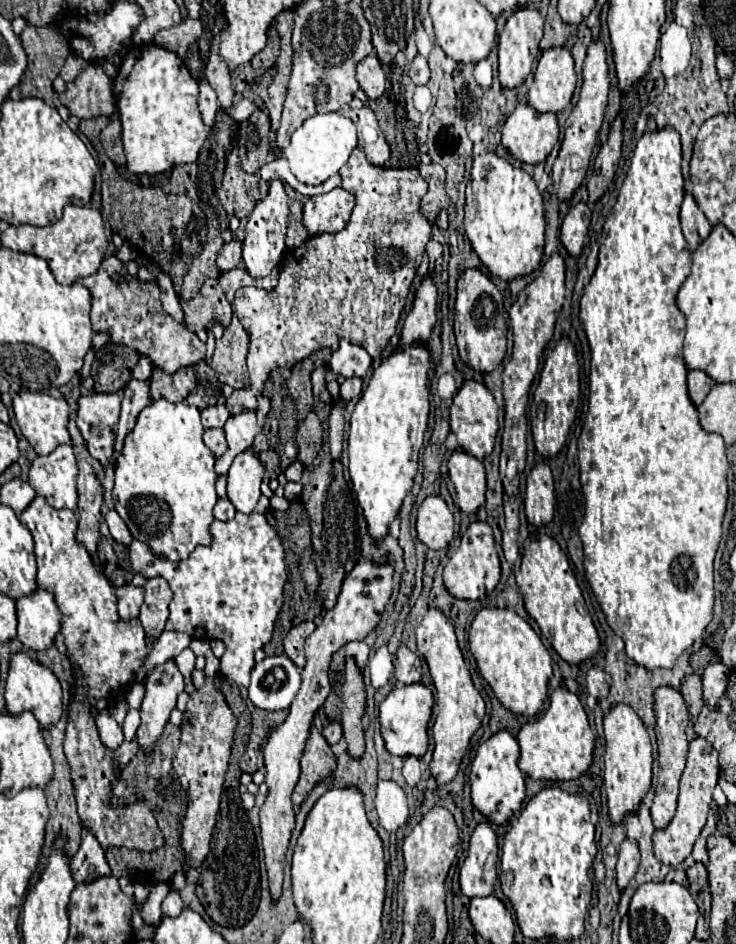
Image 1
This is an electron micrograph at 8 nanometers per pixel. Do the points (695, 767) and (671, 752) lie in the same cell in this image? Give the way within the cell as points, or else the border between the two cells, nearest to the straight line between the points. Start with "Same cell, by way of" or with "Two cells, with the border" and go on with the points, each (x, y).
Two cells, with the border (656, 829), (666, 826), (676, 811), (679, 783), (686, 767), (689, 741)

